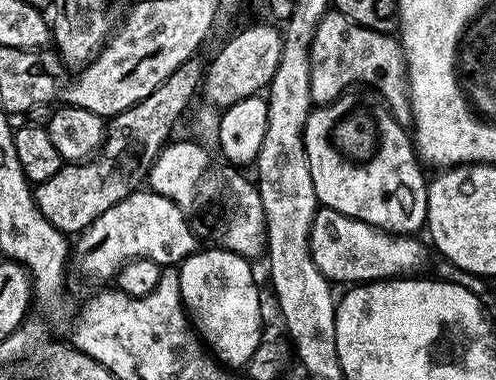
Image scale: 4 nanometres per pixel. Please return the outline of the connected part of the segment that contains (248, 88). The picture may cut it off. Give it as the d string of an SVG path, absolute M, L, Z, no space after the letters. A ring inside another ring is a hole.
M257 21L254 27L245 27L233 35L217 51L210 67L203 71L203 91L206 104L224 109L247 97L264 92L273 79L283 49L283 35L276 26Z

